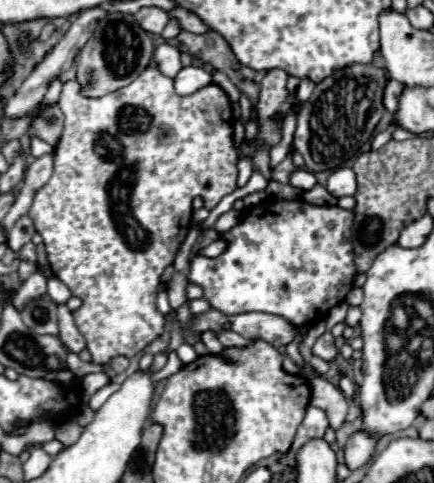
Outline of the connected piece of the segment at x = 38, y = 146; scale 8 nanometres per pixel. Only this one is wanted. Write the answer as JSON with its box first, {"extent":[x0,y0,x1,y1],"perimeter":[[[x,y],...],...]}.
{"extent":[31,139,53,159],"perimeter":[[[31,139],[31,154],[34,159],[38,159],[39,157],[51,153],[53,151],[53,147],[51,147],[48,143],[38,139]]]}

